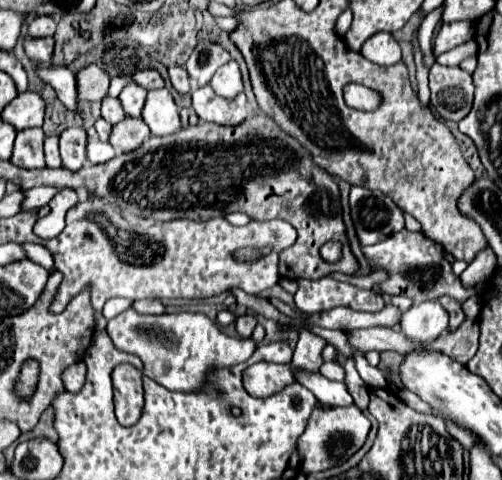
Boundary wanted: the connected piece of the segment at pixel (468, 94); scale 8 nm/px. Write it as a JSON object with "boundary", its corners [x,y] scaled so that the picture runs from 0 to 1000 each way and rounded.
{"boundary":[[[863,133],[855,150],[859,221],[882,250],[922,250],[942,221],[942,167],[918,142]]]}

